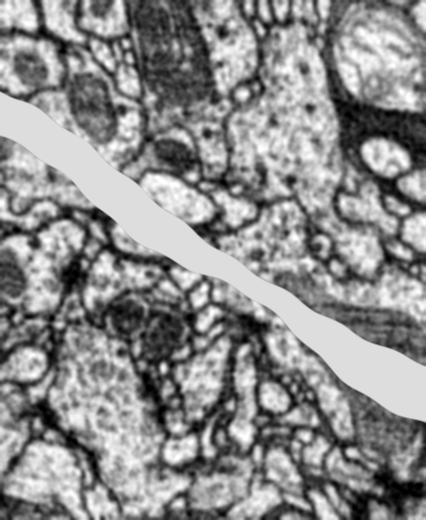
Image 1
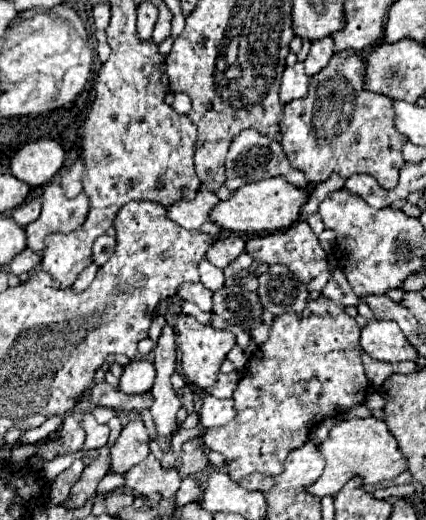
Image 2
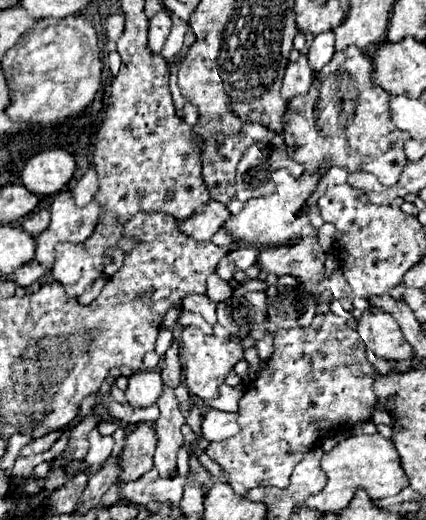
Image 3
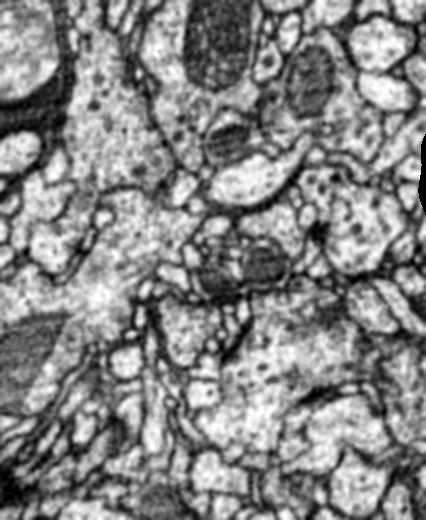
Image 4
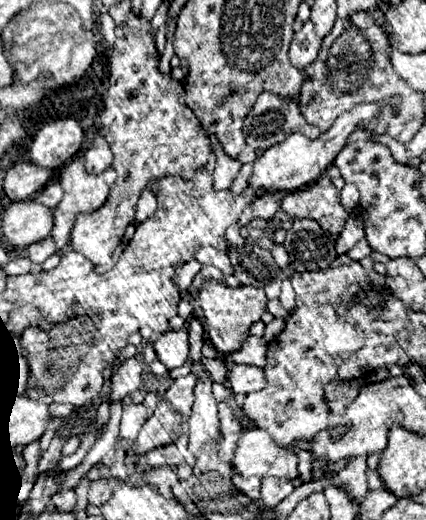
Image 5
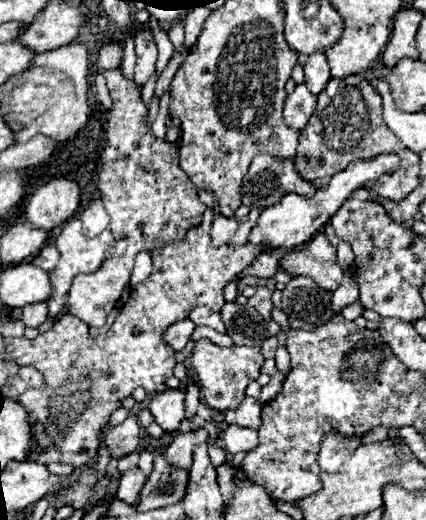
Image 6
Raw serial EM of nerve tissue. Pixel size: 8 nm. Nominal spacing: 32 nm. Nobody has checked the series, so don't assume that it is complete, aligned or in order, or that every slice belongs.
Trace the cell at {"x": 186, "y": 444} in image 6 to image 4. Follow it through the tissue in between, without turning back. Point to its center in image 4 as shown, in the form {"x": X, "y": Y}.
{"x": 129, "y": 414}

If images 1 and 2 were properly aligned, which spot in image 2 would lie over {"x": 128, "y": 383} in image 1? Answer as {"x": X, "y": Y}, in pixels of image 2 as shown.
{"x": 276, "y": 352}

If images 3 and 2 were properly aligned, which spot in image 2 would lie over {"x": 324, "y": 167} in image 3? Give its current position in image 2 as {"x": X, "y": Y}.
{"x": 324, "y": 171}

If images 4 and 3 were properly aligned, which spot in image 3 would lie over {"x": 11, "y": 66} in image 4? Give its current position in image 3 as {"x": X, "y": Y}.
{"x": 50, "y": 85}

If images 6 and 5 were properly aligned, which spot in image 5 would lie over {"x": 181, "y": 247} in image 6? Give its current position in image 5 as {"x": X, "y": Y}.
{"x": 186, "y": 186}

